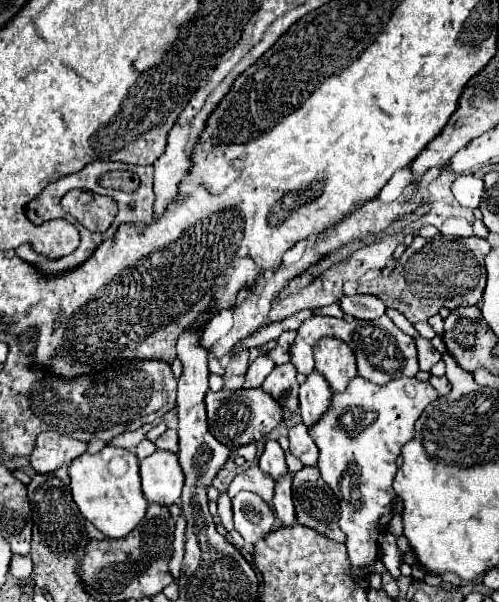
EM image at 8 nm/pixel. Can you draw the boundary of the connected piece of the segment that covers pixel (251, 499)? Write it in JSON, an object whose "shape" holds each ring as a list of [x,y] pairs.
{"shape":[[[240,491],[232,499],[234,529],[244,537],[246,545],[256,545],[274,529],[274,513],[264,499],[252,491]]]}

